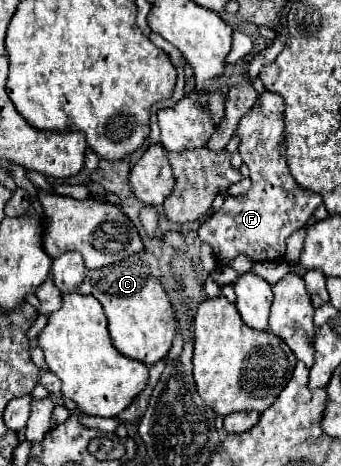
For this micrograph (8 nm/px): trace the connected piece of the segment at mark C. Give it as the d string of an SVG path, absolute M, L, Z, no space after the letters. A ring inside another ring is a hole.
M141 250L121 262L91 270L89 280L93 284L93 296L101 302L107 314L113 346L121 354L149 366L159 362L169 352L173 338L181 332L181 326L169 292L161 284L157 256L149 250Z

